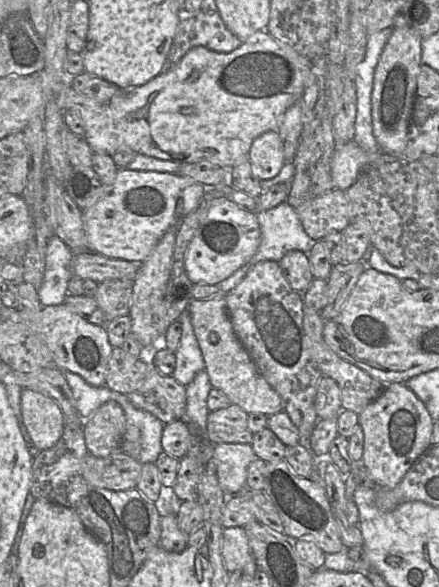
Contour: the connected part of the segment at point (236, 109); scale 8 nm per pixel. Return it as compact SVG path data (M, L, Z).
M263 30L253 34L245 42L242 42L236 50L230 53L215 52L202 46L194 47L186 53L172 70L161 73L142 86L118 91L108 103L100 103L95 99L78 94L71 85L60 90L56 96L56 102L64 111L74 109L79 112L84 122L85 132L83 137L88 142L93 153L112 156L121 146L127 146L137 154L143 154L161 160L177 163L209 161L223 168L233 168L242 161L248 159L250 147L257 137L268 131L278 131L285 112L296 102L300 101L302 97L304 89L307 86L311 65L312 61L299 55L288 46L278 42L266 30Z

